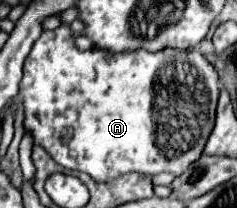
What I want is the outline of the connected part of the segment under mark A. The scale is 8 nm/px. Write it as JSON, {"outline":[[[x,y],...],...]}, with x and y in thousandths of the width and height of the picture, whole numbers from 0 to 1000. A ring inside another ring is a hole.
{"outline":[[[257,115],[249,135],[232,135],[232,144],[190,144],[181,163],[173,163],[173,183],[139,212],[139,231],[131,231],[131,250],[122,250],[122,269],[105,279],[105,327],[97,327],[97,385],[89,385],[89,413],[80,413],[80,442],[89,442],[89,462],[97,462],[97,529],[105,529],[105,577],[97,577],[97,606],[105,606],[105,635],[122,635],[131,654],[139,654],[139,692],[156,692],[156,702],[181,702],[198,731],[207,731],[207,750],[224,750],[224,769],[241,779],[241,788],[257,788],[266,808],[291,808],[291,817],[325,817],[325,827],[367,827],[392,865],[409,865],[409,875],[460,875],[460,865],[485,865],[494,846],[519,846],[519,837],[544,837],[544,827],[586,827],[586,837],[629,837],[629,846],[646,846],[646,837],[671,837],[671,827],[730,827],[738,846],[755,846],[755,837],[772,837],[781,827],[781,808],[797,798],[797,788],[814,788],[814,769],[831,769],[840,750],[848,750],[848,731],[857,731],[857,702],[865,702],[865,683],[873,683],[873,663],[882,663],[882,644],[890,644],[890,625],[899,625],[899,606],[907,606],[907,519],[916,519],[916,471],[924,471],[924,433],[932,433],[932,413],[924,413],[924,375],[916,375],[916,346],[907,346],[907,327],[865,288],[865,269],[848,260],[848,250],[831,250],[831,240],[679,240],[679,250],[502,250],[502,260],[468,260],[468,250],[443,250],[443,240],[426,240],[426,231],[384,231],[384,240],[367,240],[367,250],[342,250],[325,221],[316,221],[316,173],[308,173],[308,154],[300,154],[300,125],[291,115]],[[738,279],[806,279],[806,327],[764,327],[755,317],[755,298],[738,288]],[[654,385],[662,385],[662,538],[646,538],[646,481],[654,481]]]}

